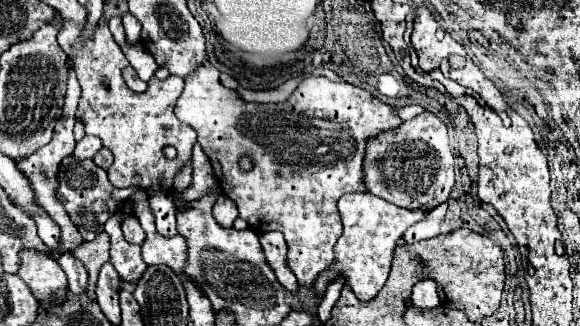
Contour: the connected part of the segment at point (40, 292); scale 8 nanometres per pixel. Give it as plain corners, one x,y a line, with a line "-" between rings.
32,249
22,251
20,259
22,259
22,267
18,275
26,281
26,285
32,289
38,301
42,299
62,301
66,297
66,289
68,289
66,273
62,271
56,259
48,257
46,253
36,253

